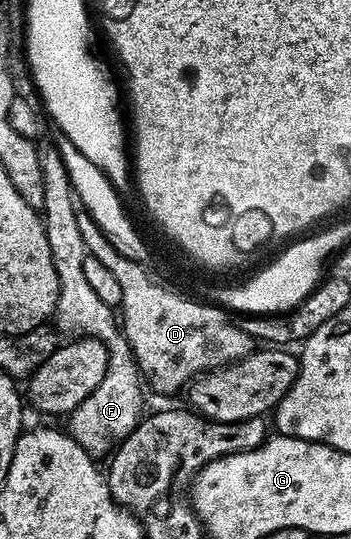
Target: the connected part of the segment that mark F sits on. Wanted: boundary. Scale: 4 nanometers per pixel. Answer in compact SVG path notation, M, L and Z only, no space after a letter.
M41 139L36 142L37 155L39 157L39 168L43 171L43 203L40 207L40 214L45 222L47 231L47 243L51 243L51 259L55 259L55 271L57 272L57 308L55 310L55 325L62 334L72 335L74 338L79 337L98 337L105 344L105 350L109 353L109 364L105 366L105 374L101 376L101 381L87 396L75 411L68 414L67 432L73 437L79 447L83 447L86 452L94 458L101 459L101 456L112 454L121 442L135 431L135 427L143 419L141 413L141 404L144 403L145 397L141 394L141 385L143 389L143 378L141 371L137 367L137 360L129 346L129 340L125 337L124 332L115 316L114 306L103 303L99 295L95 295L95 290L89 286L87 278L83 272L83 259L87 255L83 235L79 231L79 212L75 204L75 196L71 183L68 178L67 167L64 166L63 159L57 150L54 142L49 139Z

